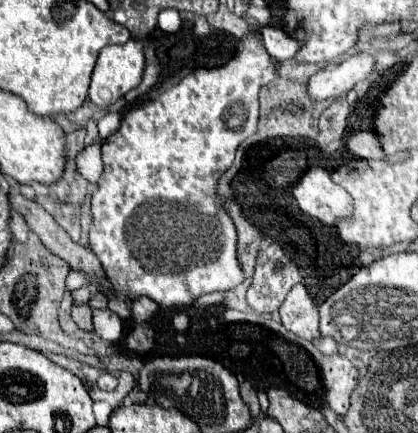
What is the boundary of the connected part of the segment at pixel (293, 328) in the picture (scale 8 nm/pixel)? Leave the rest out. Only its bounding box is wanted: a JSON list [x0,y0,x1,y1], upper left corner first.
[280,284,320,340]

